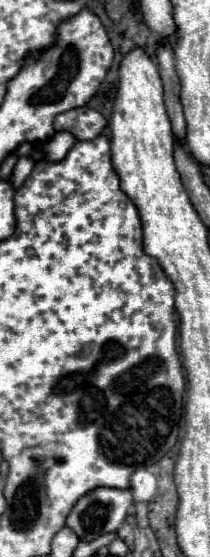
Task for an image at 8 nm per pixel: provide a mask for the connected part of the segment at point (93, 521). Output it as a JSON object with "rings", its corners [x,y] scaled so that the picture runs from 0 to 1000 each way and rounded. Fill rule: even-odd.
{"rings":[[[467,874],[371,896],[314,943],[371,961],[371,968],[438,971],[495,957],[552,953],[600,932],[629,903],[619,878]]]}

